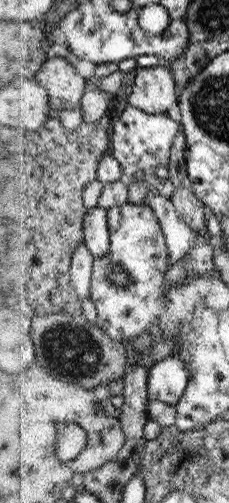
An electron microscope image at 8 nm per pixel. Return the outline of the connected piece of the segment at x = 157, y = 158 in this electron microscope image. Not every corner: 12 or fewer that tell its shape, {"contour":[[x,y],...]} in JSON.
{"contour":[[128,105],[111,153],[125,182],[170,165],[180,122]]}

